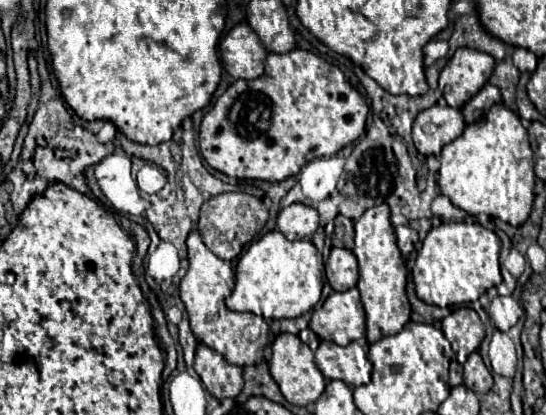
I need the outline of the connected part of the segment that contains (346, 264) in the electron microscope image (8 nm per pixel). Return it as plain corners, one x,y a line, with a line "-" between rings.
331,249
331,255
325,263
325,275
329,285
335,291
347,291
357,285
359,271
357,271
357,259
349,249

